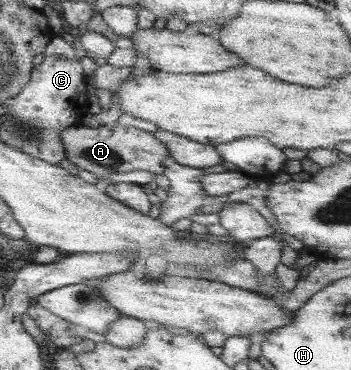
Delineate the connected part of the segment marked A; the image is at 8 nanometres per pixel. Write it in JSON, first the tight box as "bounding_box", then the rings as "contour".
{"bounding_box":[60,122,170,178],"contour":[[[116,122],[99,125],[97,128],[87,128],[81,124],[64,129],[60,140],[69,163],[76,165],[79,170],[89,171],[95,177],[105,178],[111,173],[120,171],[149,171],[153,175],[161,174],[165,162],[170,160],[164,145],[155,139],[152,132],[146,132],[132,126],[122,126]]]}

